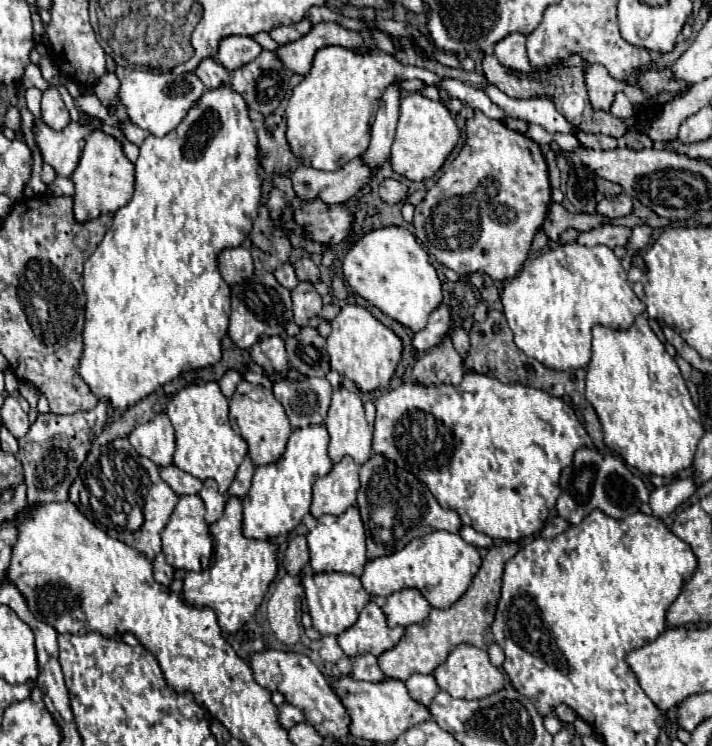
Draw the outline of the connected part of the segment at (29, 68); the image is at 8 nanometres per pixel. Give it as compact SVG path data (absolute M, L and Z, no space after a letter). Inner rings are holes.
M32 62L26 64L26 70L24 70L24 76L22 76L22 86L24 88L30 88L30 86L36 86L36 88L48 88L48 82L42 78L40 74L40 68Z

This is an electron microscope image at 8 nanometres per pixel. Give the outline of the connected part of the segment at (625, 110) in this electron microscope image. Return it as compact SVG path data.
M616 92L610 112L612 112L612 116L616 116L620 120L626 120L626 118L634 116L634 104L628 100L628 96L624 92Z

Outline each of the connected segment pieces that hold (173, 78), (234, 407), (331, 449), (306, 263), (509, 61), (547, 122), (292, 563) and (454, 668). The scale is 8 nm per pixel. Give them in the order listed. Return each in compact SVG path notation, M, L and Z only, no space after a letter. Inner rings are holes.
M130 70L126 72L126 78L120 86L120 104L126 108L128 118L136 126L148 130L154 136L166 136L182 122L182 118L198 102L204 90L204 84L196 78L194 72L178 76L172 72L158 74L150 70Z
M240 382L232 400L230 400L230 426L248 442L248 454L256 466L270 464L278 460L286 448L286 440L292 432L292 426L284 414L282 404L272 396L272 390L264 386L252 386L250 382ZM256 388L262 388L256 390Z
M338 388L332 396L332 404L328 408L328 416L324 422L328 434L330 434L330 446L328 446L328 456L332 462L340 462L344 456L352 456L356 464L366 464L372 456L372 428L364 418L364 408L362 400L358 394Z
M298 258L298 260L294 260L294 270L296 270L298 280L306 280L306 282L316 284L318 278L320 278L318 266L310 258Z
M524 34L506 36L504 40L496 44L494 54L500 60L500 64L504 64L506 68L514 72L522 72L522 74L532 72L532 64L526 56L526 36Z
M488 83L484 88L484 94L498 104L508 116L512 118L522 118L530 124L538 124L548 132L562 132L562 134L574 134L580 128L574 126L572 122L564 120L564 116L556 110L552 100L548 98L528 98L528 100L516 100L500 92L494 84Z
M298 534L288 544L288 550L284 554L284 566L286 566L288 574L300 574L308 562L310 562L310 552L308 552L306 536Z
M468 644L456 646L448 654L448 658L442 664L438 664L438 668L434 670L434 678L436 678L438 686L442 690L446 690L452 698L464 698L464 700L476 700L476 698L490 696L490 694L502 690L502 686L504 686L504 674L502 674L502 670L498 670L496 666L490 664L488 652L480 650L476 646L468 646Z

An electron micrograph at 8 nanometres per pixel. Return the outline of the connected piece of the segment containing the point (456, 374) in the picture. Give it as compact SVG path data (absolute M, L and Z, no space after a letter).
M450 334L432 348L428 354L416 360L412 368L412 382L420 384L460 384L464 374L462 356L454 350Z

